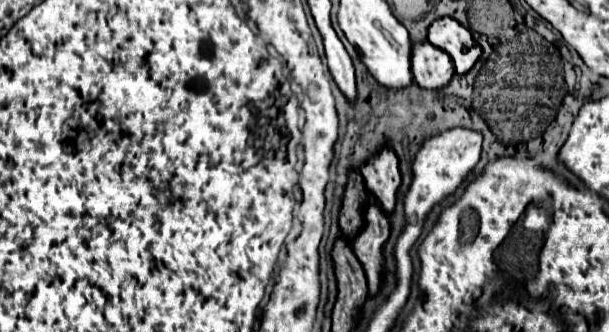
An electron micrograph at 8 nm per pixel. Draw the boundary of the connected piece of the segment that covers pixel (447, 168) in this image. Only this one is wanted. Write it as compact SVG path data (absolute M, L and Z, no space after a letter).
M454 127L454 129L440 131L432 137L428 137L420 145L420 149L414 157L414 163L412 163L412 183L408 187L408 193L404 195L406 223L404 223L404 227L396 239L394 257L410 257L410 247L416 243L426 215L430 213L430 209L436 203L440 203L444 197L452 195L458 189L462 179L478 163L480 149L482 149L482 135L478 131L472 131L466 127Z

